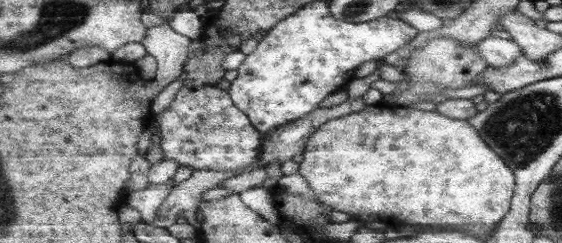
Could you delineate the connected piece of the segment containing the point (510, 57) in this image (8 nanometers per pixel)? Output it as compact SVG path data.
M492 36L482 40L477 50L489 61L489 66L496 68L511 67L517 63L520 55L525 55L524 49L514 40L504 40Z

